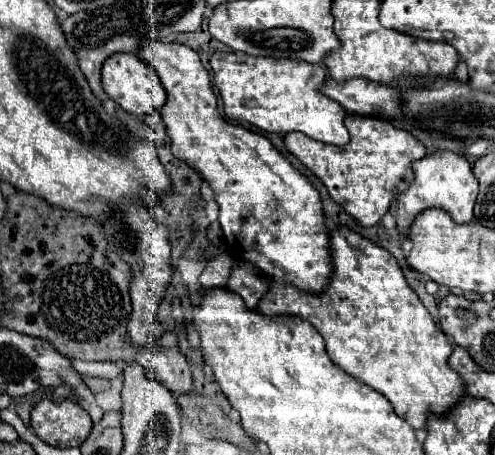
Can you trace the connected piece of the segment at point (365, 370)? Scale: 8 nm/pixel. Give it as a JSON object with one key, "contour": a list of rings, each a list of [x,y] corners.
{"contour":[[[343,228],[331,232],[331,252],[333,276],[329,288],[323,294],[307,294],[297,290],[295,286],[285,286],[281,294],[275,294],[271,290],[259,302],[261,314],[289,318],[297,316],[307,320],[323,336],[327,354],[337,366],[381,392],[403,420],[407,420],[415,430],[423,430],[427,426],[429,414],[443,416],[465,396],[465,382],[447,364],[453,352],[453,344],[449,344],[449,338],[441,330],[435,330],[435,322],[429,316],[427,308],[409,288],[401,268],[385,248],[379,248],[359,234],[353,234],[349,228]]]}

